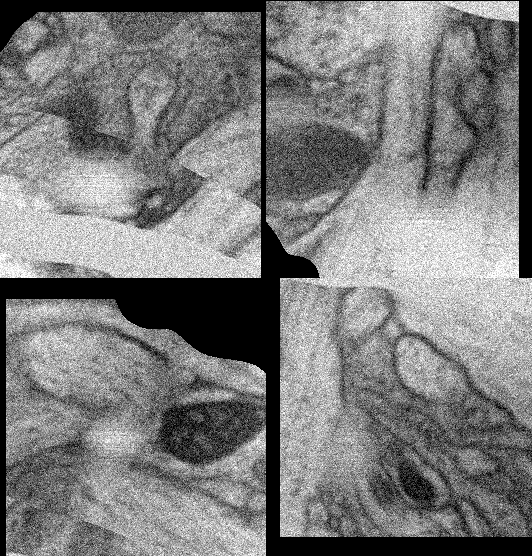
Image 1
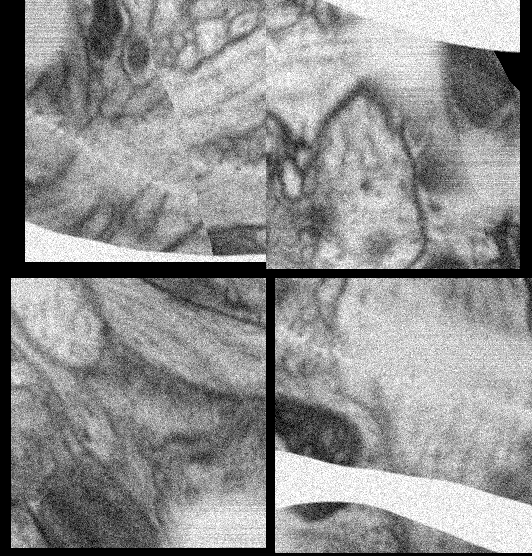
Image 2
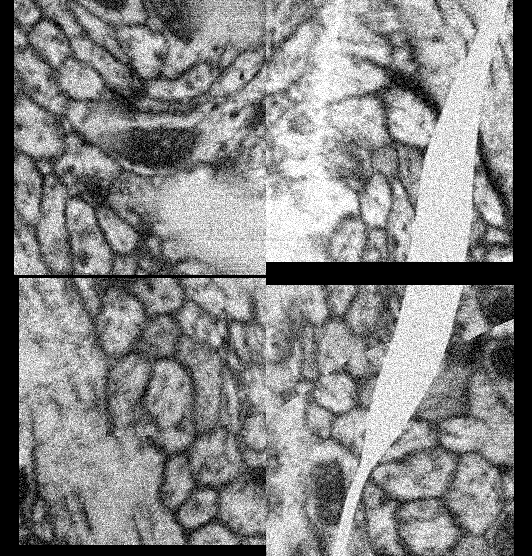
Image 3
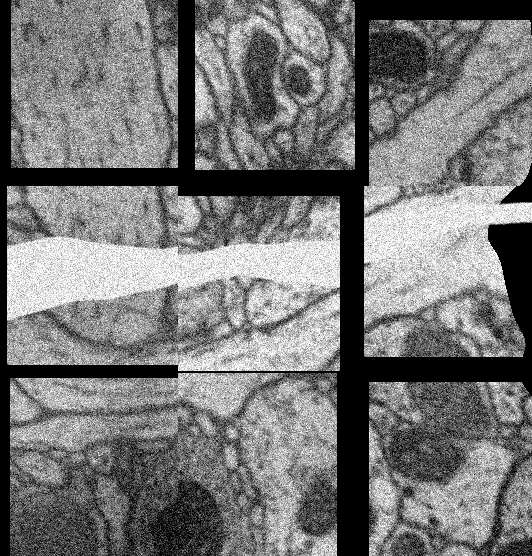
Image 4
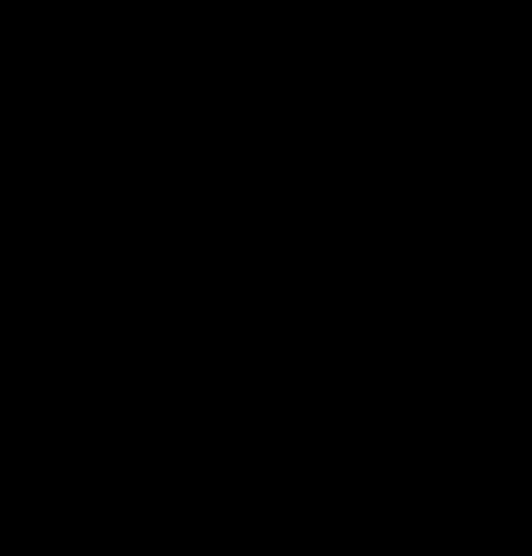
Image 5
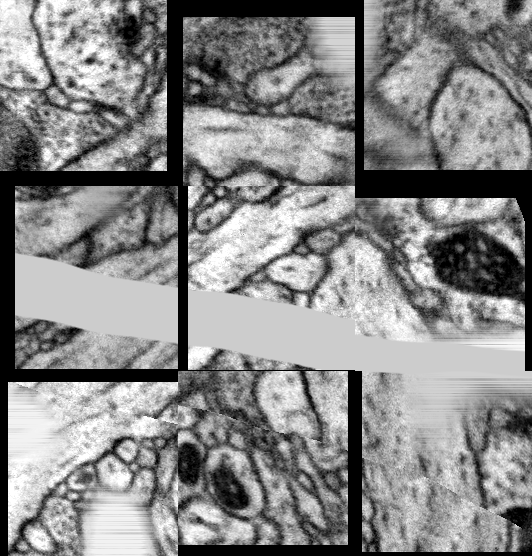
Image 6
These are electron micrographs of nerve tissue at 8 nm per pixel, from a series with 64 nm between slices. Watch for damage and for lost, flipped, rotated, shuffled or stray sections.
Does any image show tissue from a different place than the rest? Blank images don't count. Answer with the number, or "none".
3

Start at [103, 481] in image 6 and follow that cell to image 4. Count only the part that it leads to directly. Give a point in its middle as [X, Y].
[385, 120]

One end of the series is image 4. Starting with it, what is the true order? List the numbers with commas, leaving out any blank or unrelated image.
4, 2, 1, 6

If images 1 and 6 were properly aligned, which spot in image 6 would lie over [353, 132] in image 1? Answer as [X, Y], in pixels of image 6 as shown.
[39, 151]

